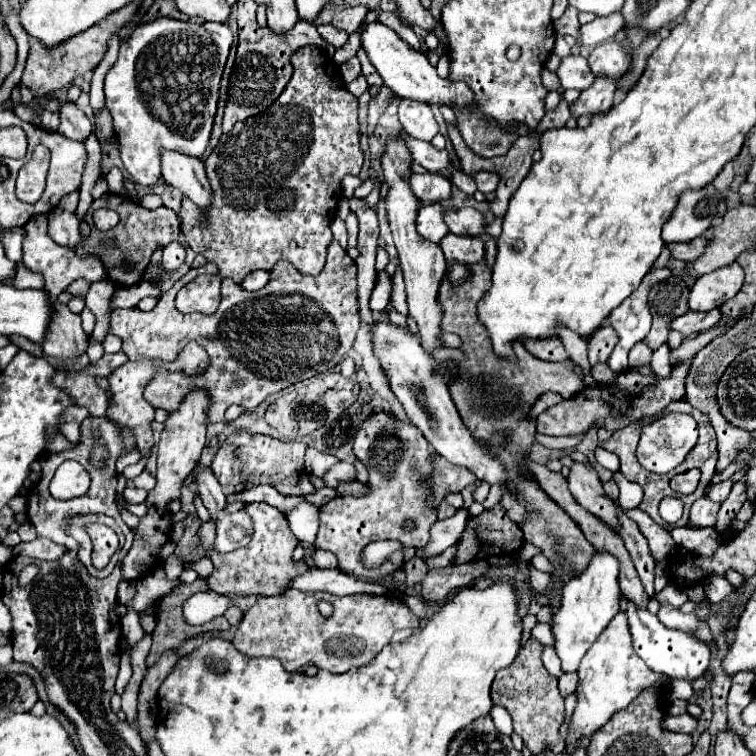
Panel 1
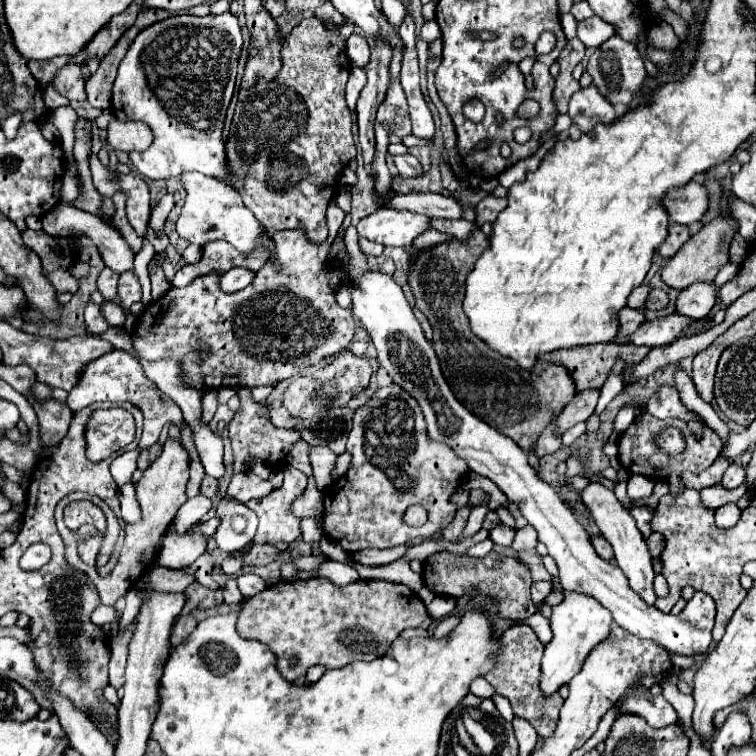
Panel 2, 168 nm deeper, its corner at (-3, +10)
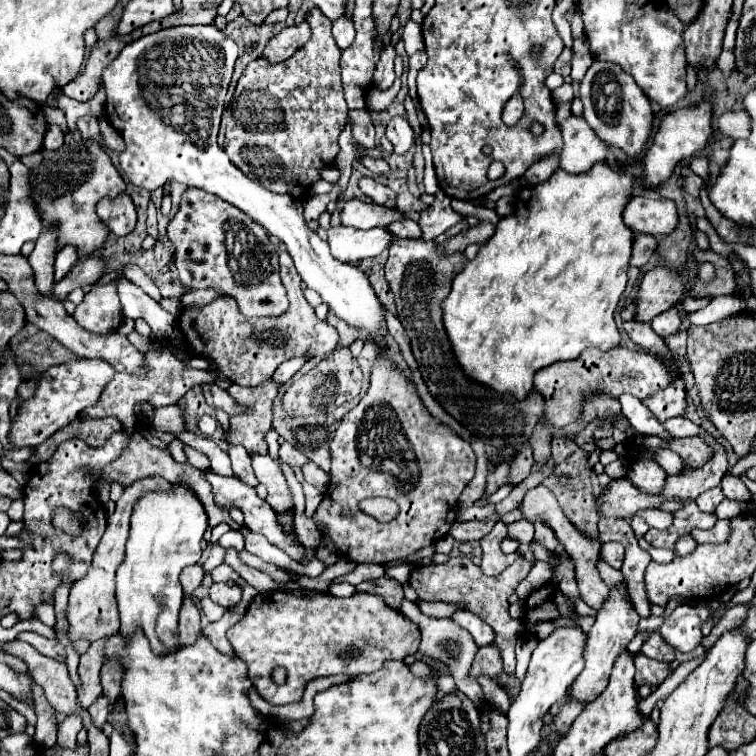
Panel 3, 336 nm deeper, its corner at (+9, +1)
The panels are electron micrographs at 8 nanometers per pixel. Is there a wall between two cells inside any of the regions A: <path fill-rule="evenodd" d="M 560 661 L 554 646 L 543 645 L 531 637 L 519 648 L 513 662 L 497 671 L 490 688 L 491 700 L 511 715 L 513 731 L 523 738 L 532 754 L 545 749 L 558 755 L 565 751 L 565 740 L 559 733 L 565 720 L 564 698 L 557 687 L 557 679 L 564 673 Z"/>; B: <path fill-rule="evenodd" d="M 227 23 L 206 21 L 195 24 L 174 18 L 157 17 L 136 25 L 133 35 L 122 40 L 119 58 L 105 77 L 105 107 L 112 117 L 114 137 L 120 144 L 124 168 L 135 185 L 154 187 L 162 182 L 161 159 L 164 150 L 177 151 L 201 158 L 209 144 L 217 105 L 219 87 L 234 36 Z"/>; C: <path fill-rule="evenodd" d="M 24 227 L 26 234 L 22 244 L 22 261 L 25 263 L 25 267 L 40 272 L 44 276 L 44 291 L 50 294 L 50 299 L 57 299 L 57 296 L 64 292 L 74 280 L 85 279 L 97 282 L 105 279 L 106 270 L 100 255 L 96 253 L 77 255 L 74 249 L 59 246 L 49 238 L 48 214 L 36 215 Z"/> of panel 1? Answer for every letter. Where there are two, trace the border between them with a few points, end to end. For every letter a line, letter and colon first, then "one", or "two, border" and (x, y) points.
A: two, border (543, 645), (540, 661), (557, 678)
B: one
C: one

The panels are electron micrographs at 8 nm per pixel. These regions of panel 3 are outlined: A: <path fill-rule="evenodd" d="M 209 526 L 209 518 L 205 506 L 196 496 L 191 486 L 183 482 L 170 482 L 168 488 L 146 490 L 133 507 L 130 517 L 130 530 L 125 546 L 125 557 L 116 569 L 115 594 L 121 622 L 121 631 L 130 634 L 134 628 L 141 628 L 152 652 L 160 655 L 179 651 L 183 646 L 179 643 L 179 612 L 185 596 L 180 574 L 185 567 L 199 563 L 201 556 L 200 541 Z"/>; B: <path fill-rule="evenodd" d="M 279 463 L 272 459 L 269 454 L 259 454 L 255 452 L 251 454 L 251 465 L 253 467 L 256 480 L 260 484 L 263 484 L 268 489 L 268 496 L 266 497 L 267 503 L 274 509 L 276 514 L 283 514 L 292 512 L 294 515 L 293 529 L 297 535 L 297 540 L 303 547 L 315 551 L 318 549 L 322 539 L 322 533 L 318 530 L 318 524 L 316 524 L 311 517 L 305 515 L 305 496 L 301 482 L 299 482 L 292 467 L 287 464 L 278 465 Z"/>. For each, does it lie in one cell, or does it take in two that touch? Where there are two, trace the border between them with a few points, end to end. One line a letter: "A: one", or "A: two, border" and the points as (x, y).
A: one
B: two, border (280, 466), (293, 497), (293, 514)

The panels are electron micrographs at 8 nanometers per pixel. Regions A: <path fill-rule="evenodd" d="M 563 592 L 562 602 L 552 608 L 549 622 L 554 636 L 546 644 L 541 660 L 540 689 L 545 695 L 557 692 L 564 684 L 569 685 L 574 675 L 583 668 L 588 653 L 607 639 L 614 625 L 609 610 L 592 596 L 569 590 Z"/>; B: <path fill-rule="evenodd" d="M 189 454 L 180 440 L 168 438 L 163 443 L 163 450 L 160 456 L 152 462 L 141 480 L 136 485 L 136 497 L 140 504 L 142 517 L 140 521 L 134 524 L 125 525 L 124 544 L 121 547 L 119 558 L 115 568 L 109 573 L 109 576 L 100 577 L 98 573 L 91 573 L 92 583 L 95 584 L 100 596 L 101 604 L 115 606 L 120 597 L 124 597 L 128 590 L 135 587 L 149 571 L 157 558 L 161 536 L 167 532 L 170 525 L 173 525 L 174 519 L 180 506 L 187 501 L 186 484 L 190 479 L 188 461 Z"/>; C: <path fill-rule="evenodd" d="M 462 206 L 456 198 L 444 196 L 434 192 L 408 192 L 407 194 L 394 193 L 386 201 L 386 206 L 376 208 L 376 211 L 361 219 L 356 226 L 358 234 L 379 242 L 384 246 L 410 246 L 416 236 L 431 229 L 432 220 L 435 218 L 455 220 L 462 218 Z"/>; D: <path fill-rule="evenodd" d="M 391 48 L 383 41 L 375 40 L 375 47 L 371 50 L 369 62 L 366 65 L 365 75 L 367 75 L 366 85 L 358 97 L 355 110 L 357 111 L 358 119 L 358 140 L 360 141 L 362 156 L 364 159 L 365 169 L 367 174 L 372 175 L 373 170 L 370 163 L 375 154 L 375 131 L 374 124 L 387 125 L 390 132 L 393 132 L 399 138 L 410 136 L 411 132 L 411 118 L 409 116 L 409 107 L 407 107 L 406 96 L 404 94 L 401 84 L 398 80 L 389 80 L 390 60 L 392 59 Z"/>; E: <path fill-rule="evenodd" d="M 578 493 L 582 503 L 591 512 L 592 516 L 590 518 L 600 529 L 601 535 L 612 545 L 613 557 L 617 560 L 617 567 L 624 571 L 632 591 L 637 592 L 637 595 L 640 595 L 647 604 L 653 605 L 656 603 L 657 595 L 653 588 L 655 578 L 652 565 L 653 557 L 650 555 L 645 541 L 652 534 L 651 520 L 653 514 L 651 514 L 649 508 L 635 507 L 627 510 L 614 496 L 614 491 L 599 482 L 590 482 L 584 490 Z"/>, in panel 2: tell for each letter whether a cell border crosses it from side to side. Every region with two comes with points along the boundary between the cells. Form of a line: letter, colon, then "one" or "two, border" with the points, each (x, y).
A: one
B: one
C: two, border (386, 206), (397, 210), (416, 211), (433, 218)
D: two, border (390, 82), (383, 100), (377, 107), (377, 121)
E: two, border (629, 510), (629, 514), (635, 521), (637, 529), (644, 539)

